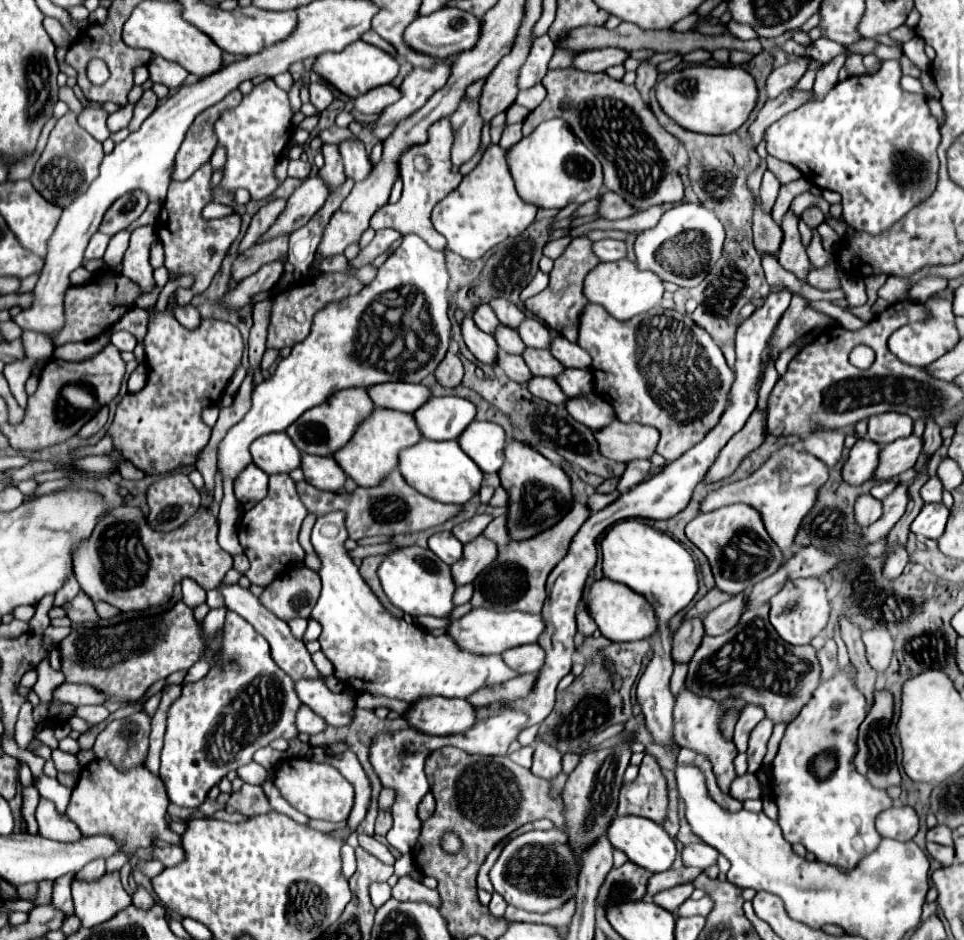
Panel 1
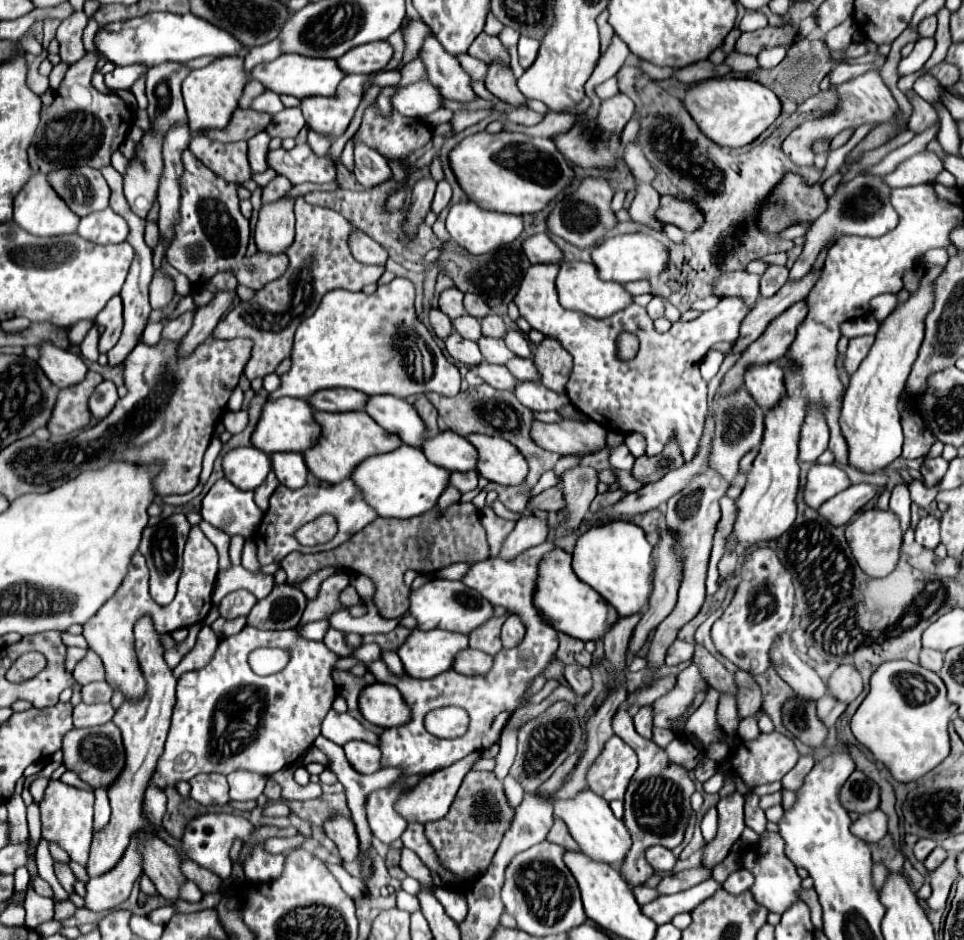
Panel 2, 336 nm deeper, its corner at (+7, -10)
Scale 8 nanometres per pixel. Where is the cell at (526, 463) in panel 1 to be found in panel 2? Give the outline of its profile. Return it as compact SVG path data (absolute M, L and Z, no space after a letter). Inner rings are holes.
M470 434L468 440L478 448L478 474L502 486L518 486L528 476L528 462L504 438Z

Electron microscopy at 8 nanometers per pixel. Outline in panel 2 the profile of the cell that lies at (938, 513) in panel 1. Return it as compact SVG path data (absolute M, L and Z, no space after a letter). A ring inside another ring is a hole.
M924 516L916 526L916 542L934 550L940 544L940 520L936 516Z

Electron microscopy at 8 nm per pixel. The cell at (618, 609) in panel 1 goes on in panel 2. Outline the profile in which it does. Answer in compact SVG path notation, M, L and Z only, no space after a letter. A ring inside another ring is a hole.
M554 550L550 558L542 560L542 578L538 578L538 594L534 598L538 612L558 630L582 642L600 640L618 622L618 612L592 586L582 584L572 570L572 556L564 550Z

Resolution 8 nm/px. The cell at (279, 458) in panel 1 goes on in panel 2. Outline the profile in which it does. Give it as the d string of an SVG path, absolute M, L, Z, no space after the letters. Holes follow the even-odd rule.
M254 446L234 448L224 456L224 476L240 490L256 490L272 470L270 456Z

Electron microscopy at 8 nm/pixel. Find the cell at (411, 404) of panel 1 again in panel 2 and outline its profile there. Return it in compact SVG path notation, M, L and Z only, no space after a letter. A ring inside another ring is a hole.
M324 390L322 394L314 394L314 398L308 398L314 406L314 410L326 410L326 412L352 412L352 410L364 410L368 404L368 394L362 394L358 390Z

